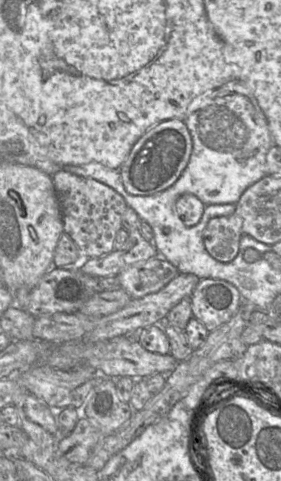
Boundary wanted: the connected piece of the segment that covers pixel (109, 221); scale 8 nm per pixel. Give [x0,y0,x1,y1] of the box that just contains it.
[52,171,128,258]

